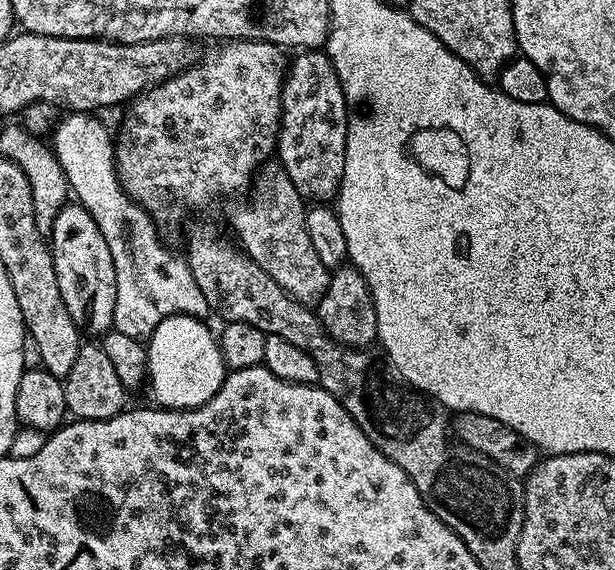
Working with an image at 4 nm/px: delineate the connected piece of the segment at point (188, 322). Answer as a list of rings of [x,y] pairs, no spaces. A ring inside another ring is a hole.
[[[196,316],[166,317],[146,340],[148,349],[148,380],[152,384],[152,396],[162,408],[197,408],[222,386],[226,375],[220,341]]]

